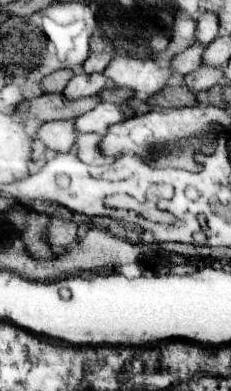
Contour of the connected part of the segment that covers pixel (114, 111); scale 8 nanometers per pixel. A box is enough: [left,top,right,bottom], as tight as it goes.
[75,102,125,134]

